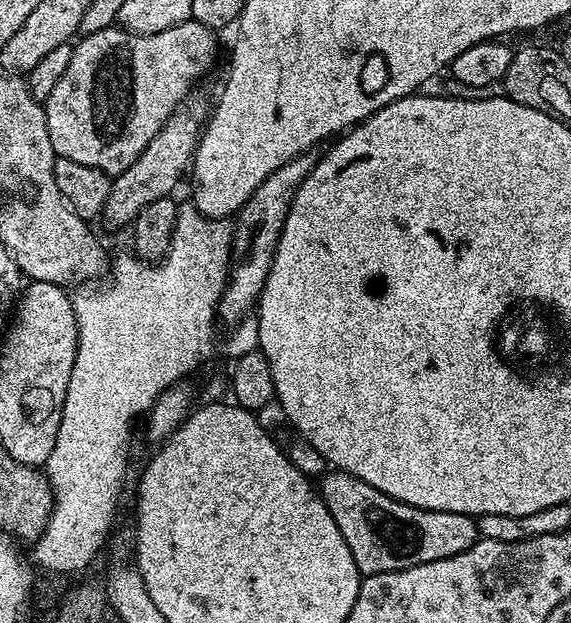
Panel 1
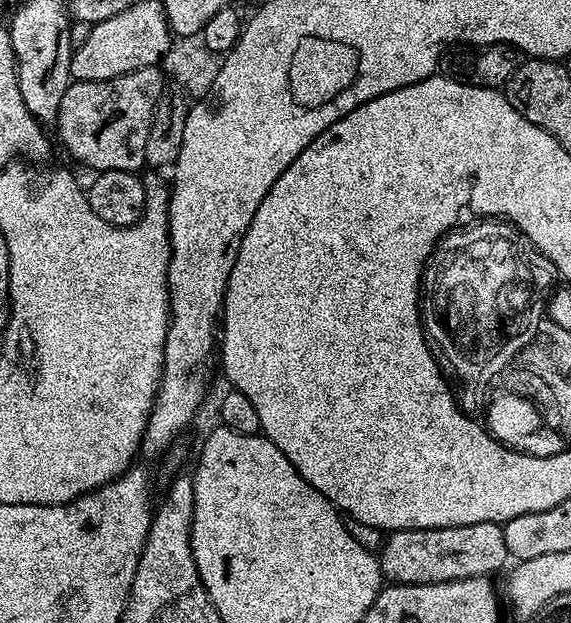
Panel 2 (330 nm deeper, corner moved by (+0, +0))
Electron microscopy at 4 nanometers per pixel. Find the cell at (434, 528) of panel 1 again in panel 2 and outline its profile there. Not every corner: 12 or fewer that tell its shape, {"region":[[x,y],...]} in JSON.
{"region":[[501,525],[387,533],[385,581],[495,577],[510,557]]}

